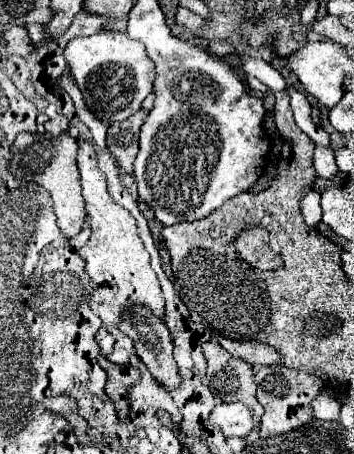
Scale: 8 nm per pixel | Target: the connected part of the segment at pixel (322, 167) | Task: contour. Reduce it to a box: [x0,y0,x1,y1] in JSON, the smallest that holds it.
[313,146,338,178]

